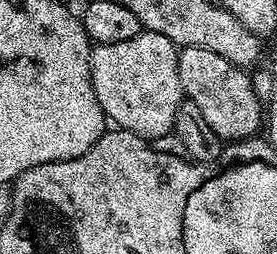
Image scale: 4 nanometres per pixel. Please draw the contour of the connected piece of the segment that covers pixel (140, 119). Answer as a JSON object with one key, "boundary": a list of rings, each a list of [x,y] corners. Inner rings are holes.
{"boundary":[[[143,30],[128,41],[99,43],[90,52],[90,84],[100,101],[102,112],[111,124],[121,130],[141,135],[147,141],[158,141],[161,135],[170,135],[174,119],[184,103],[184,92],[178,72],[179,48],[168,37],[155,31]]]}

